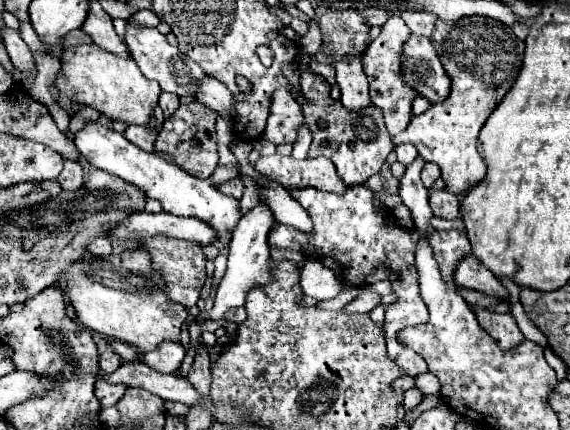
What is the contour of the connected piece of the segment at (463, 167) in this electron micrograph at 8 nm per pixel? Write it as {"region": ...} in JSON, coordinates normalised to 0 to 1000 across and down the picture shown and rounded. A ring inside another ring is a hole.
{"region":[[[818,37],[800,51],[768,47],[758,98],[793,181],[789,223],[744,265],[726,270],[716,298],[688,321],[695,340],[726,335],[744,372],[768,381],[782,437],[796,451],[814,451],[853,405],[853,377],[839,358],[839,307],[902,195],[919,130],[919,98],[895,74],[895,60],[853,37]]]}

